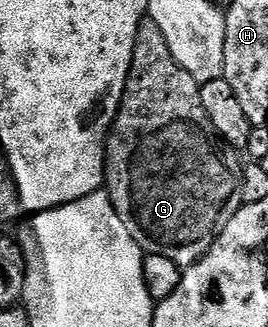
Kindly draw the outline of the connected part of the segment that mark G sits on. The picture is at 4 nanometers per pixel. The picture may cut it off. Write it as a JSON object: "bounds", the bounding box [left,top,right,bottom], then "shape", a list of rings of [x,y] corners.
{"bounds":[105,16,244,267],"shape":[[[150,16],[137,28],[133,60],[125,84],[123,99],[107,136],[107,168],[105,189],[111,198],[121,224],[129,228],[129,236],[147,254],[168,257],[179,267],[192,266],[213,248],[213,244],[225,232],[229,220],[244,206],[242,178],[244,163],[209,124],[205,108],[201,104],[201,83],[193,80],[169,52],[169,43],[161,28]]]}

